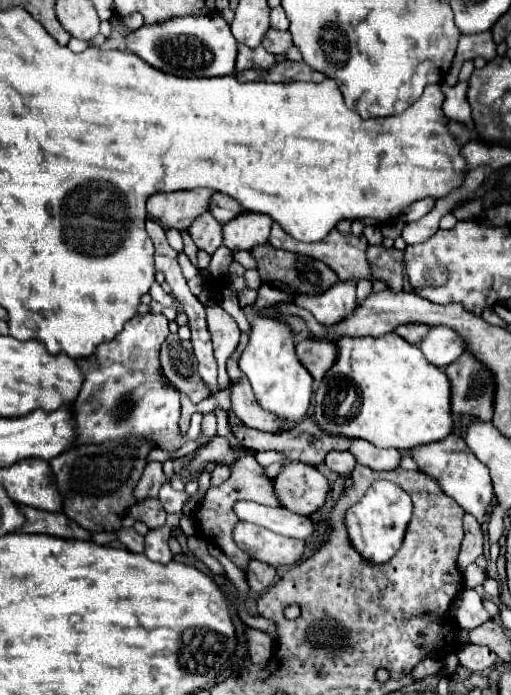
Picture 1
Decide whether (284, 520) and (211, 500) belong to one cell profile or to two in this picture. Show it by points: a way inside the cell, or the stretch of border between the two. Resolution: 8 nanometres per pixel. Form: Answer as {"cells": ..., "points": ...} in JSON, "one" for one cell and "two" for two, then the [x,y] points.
{"cells":"two","points":[[239,521],[238,516],[234,511],[234,505],[238,501],[246,500],[251,502],[258,502],[262,505],[267,505],[270,507],[281,506]]}

